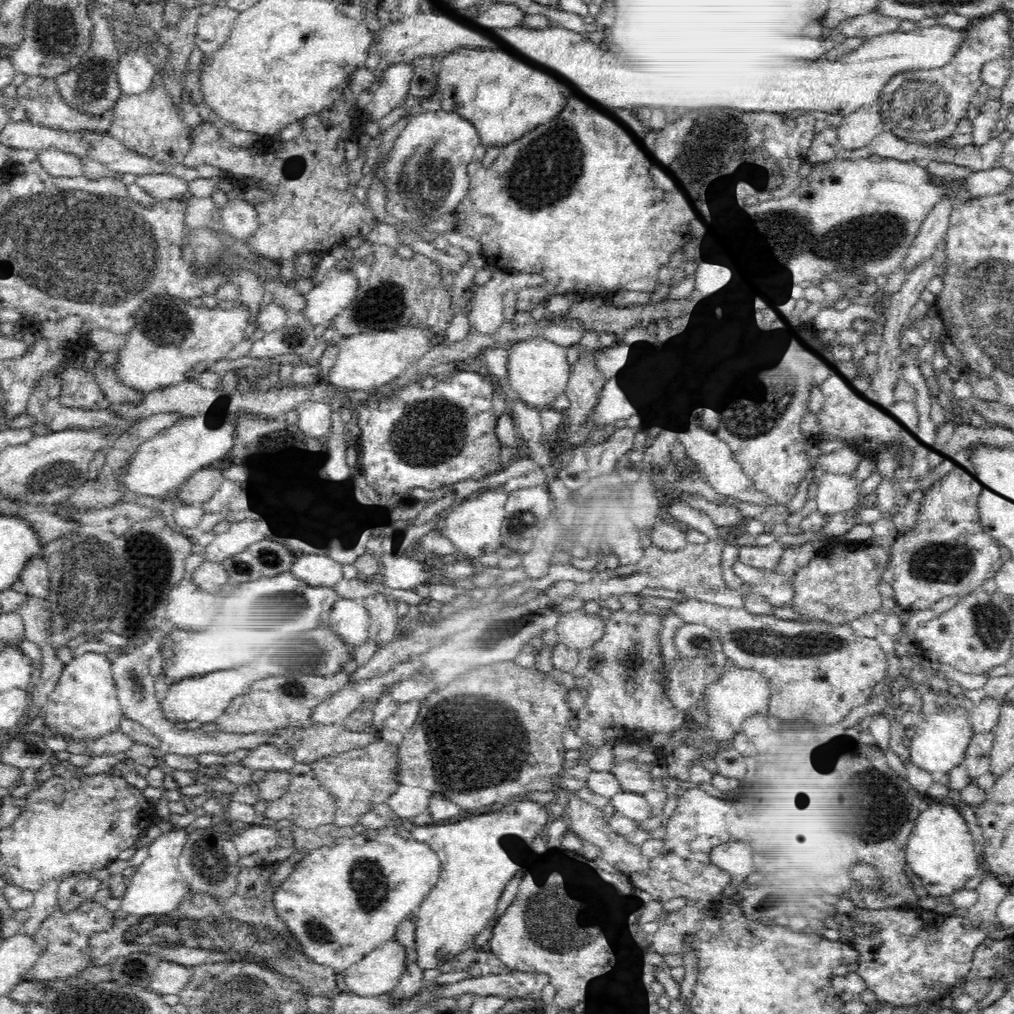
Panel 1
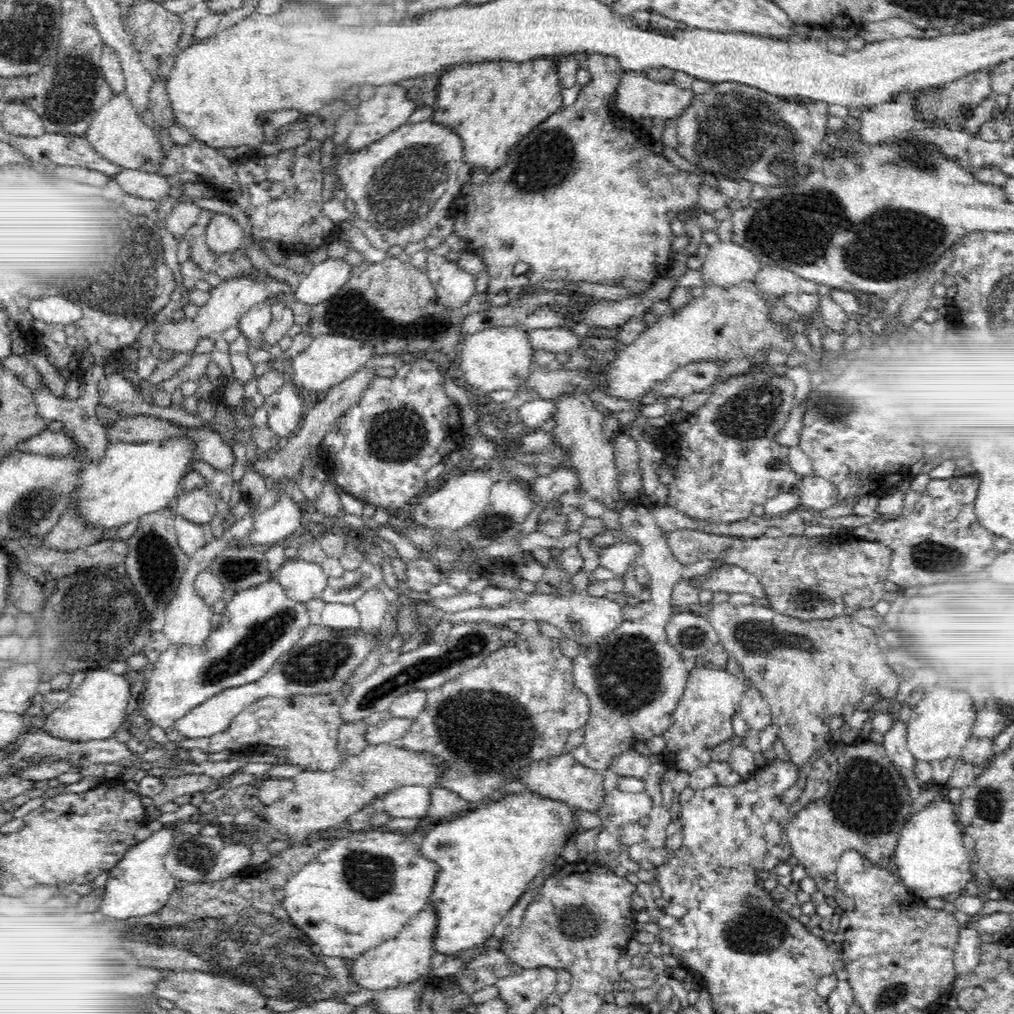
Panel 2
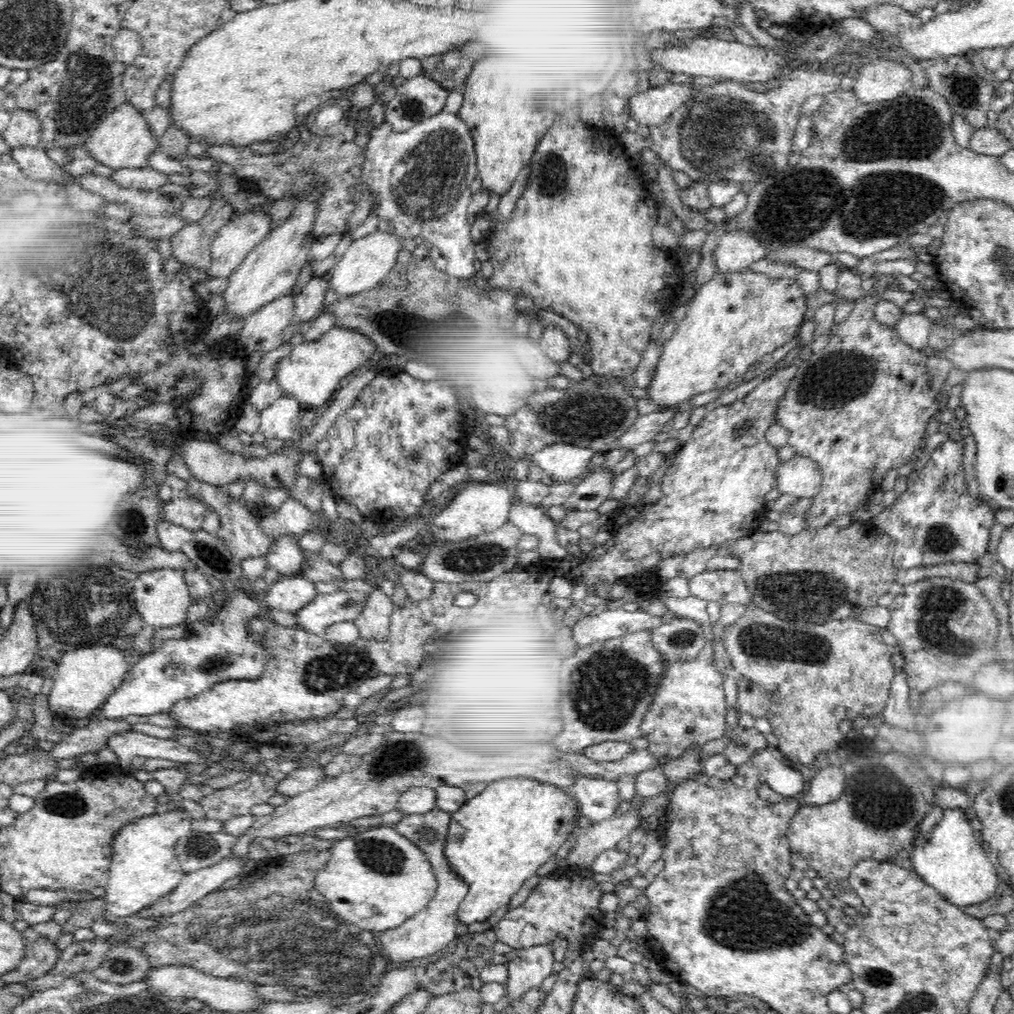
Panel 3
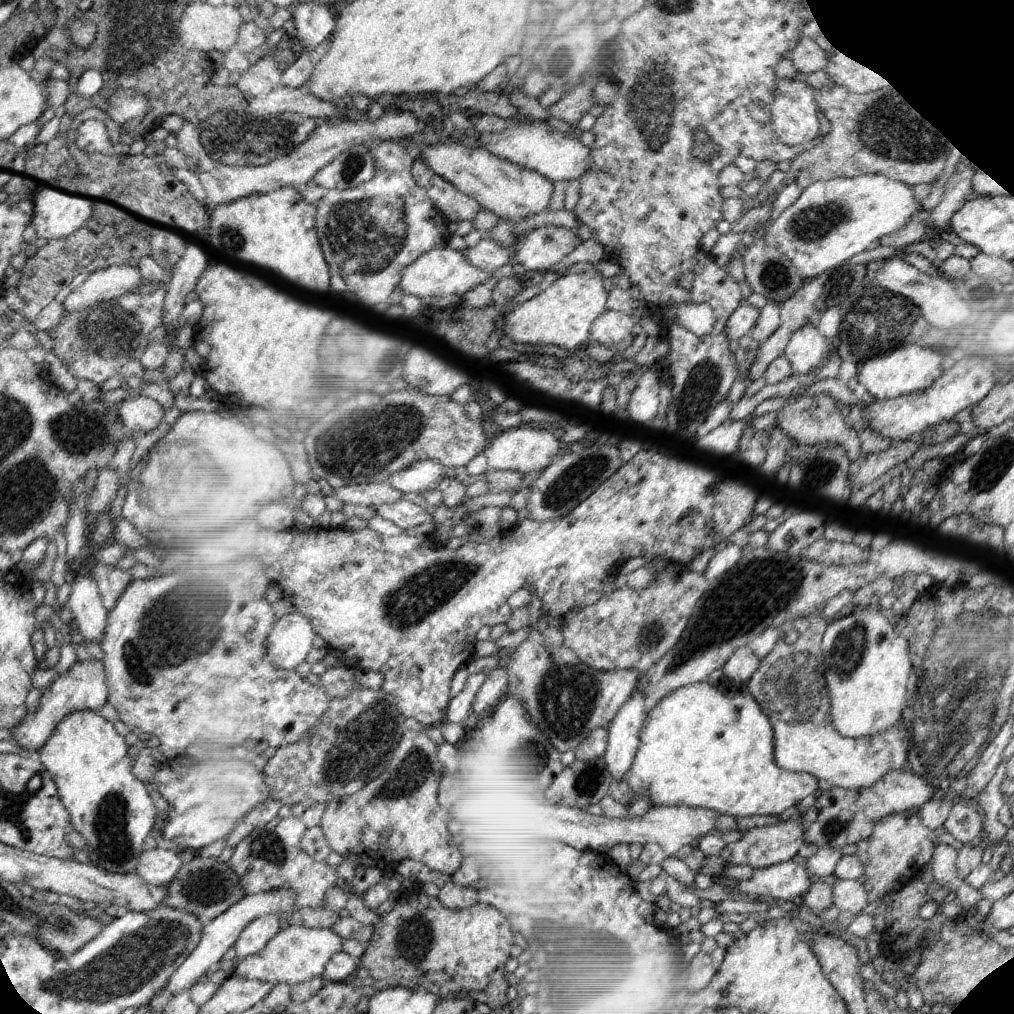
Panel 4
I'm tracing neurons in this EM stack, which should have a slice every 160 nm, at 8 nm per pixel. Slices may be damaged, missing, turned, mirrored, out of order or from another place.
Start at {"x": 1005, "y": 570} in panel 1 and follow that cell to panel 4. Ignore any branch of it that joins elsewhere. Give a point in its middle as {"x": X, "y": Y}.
{"x": 161, "y": 867}

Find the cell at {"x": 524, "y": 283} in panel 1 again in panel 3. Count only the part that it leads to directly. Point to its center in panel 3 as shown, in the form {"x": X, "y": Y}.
{"x": 427, "y": 177}

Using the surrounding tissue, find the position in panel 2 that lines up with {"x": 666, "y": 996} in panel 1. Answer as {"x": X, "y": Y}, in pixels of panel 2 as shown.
{"x": 681, "y": 1002}

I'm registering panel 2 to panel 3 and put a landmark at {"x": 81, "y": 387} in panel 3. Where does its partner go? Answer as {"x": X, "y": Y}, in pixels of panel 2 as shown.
{"x": 99, "y": 368}

